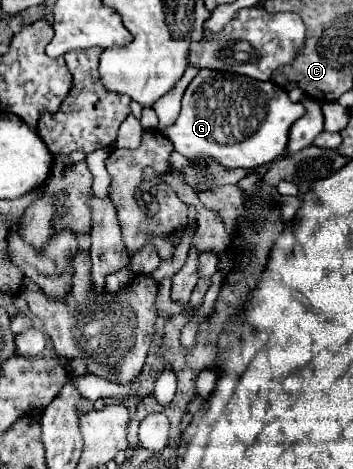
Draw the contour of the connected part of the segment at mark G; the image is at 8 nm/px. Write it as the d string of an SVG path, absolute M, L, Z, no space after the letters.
M200 70L196 78L188 84L184 98L182 98L182 110L178 120L166 128L166 138L172 138L176 152L182 156L196 160L196 158L212 158L220 162L224 168L258 168L264 166L278 156L284 154L286 142L288 142L288 130L294 120L302 118L306 114L306 108L300 102L290 102L284 88L272 84L272 82L258 82L248 76L230 74L230 72L216 72L216 70Z

